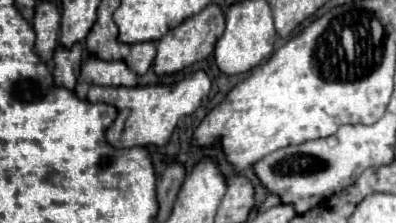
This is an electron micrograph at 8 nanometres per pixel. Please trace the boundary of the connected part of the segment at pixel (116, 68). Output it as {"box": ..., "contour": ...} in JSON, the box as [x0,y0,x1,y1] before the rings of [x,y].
{"box":[80,58,138,86],"contour":[[[88,58],[82,64],[80,82],[96,86],[138,86],[138,76],[124,62],[104,62],[98,58]]]}

